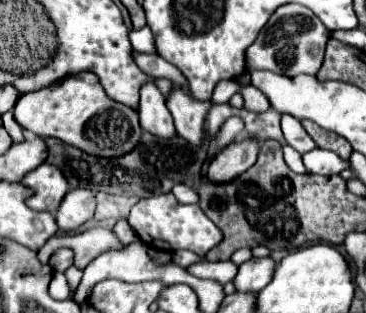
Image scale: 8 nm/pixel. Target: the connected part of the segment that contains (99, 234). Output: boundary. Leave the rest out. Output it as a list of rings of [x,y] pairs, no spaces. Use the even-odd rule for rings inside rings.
[[[93,227],[77,235],[55,235],[38,251],[37,257],[41,263],[47,263],[51,254],[60,249],[71,247],[75,254],[75,265],[79,269],[85,269],[89,259],[97,257],[99,253],[123,249],[125,245],[117,239],[117,235],[103,227]]]

